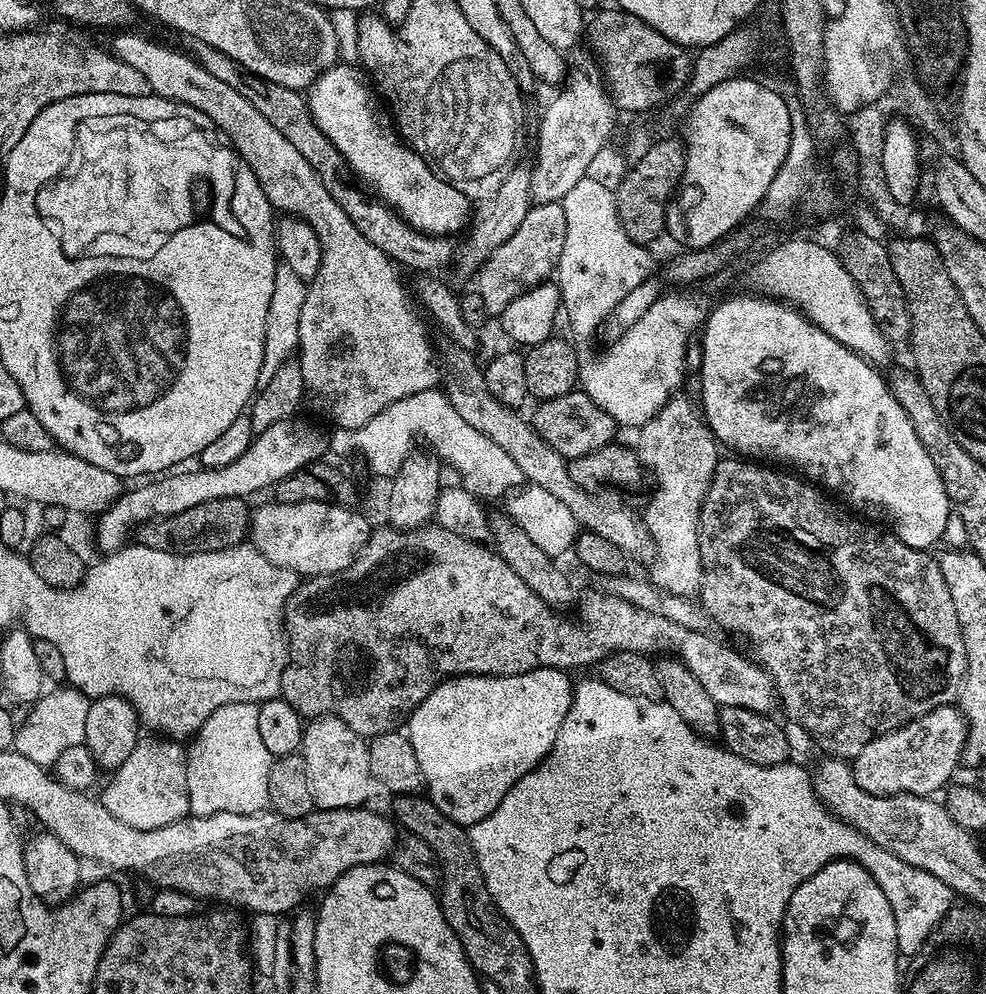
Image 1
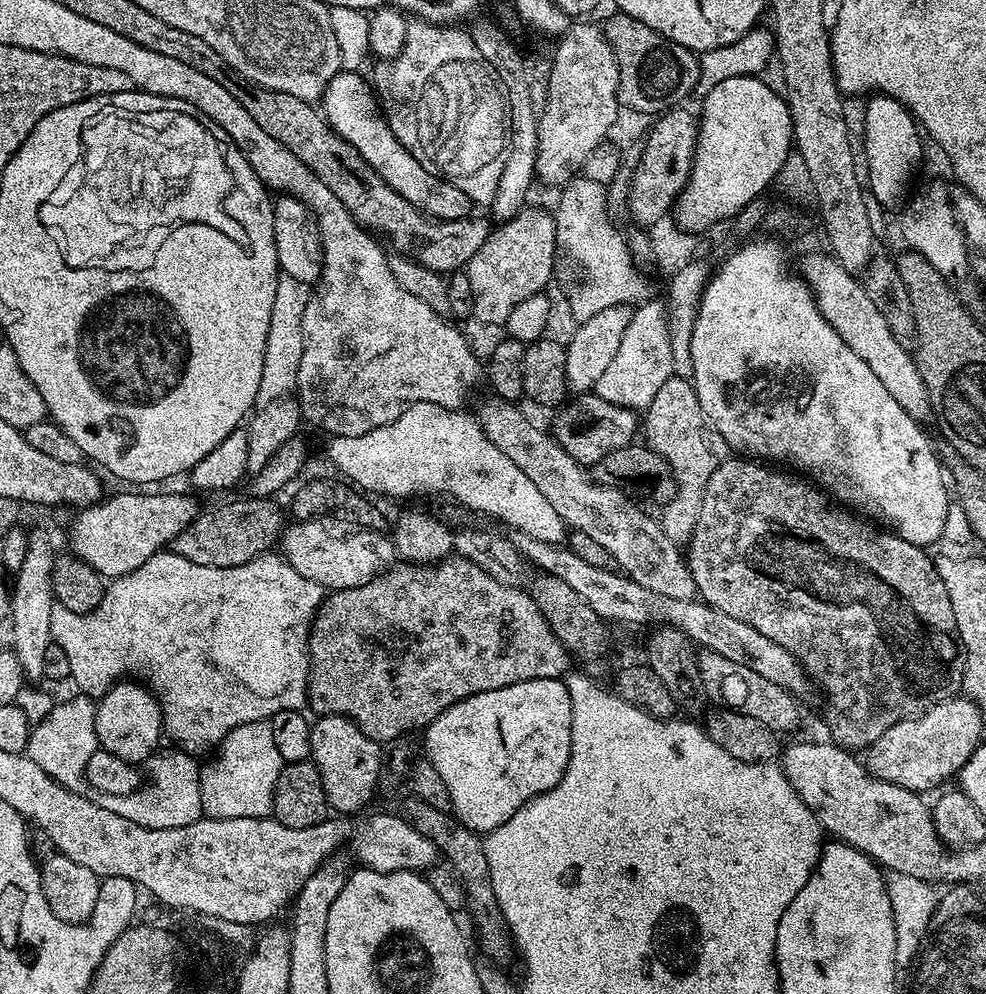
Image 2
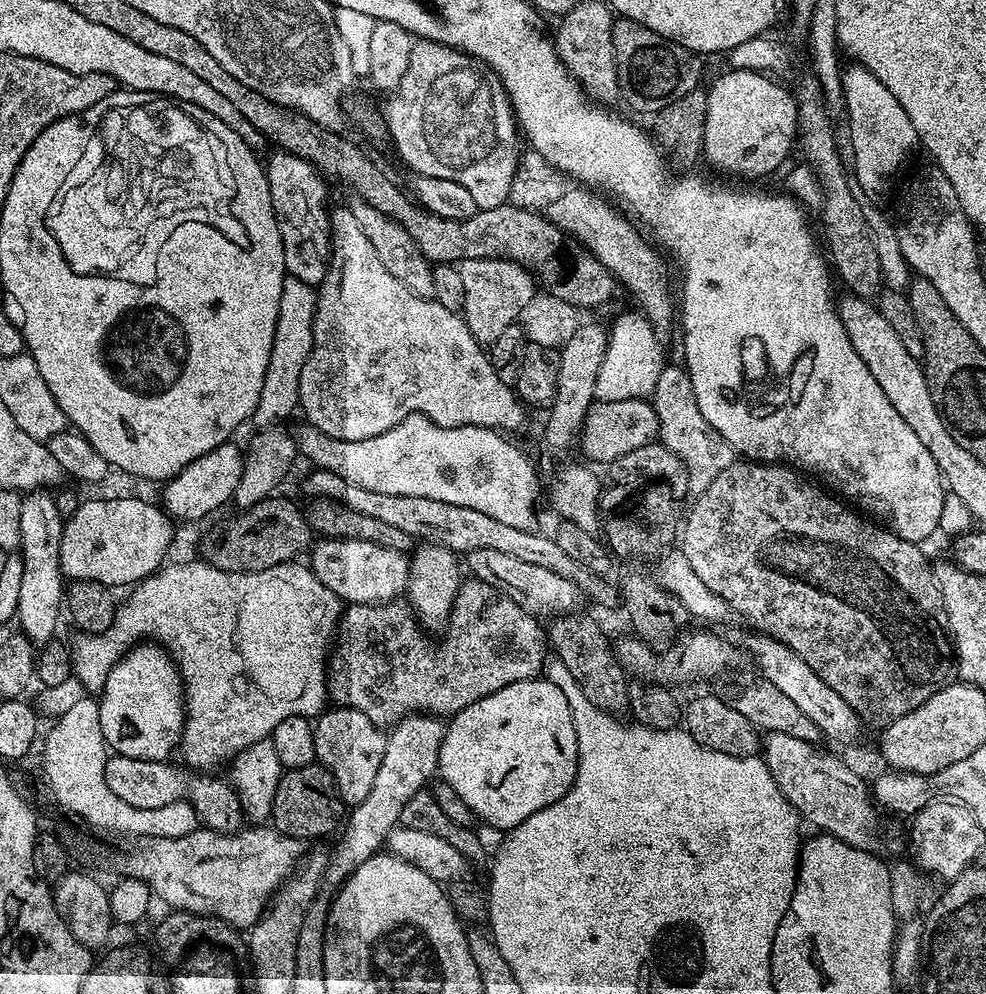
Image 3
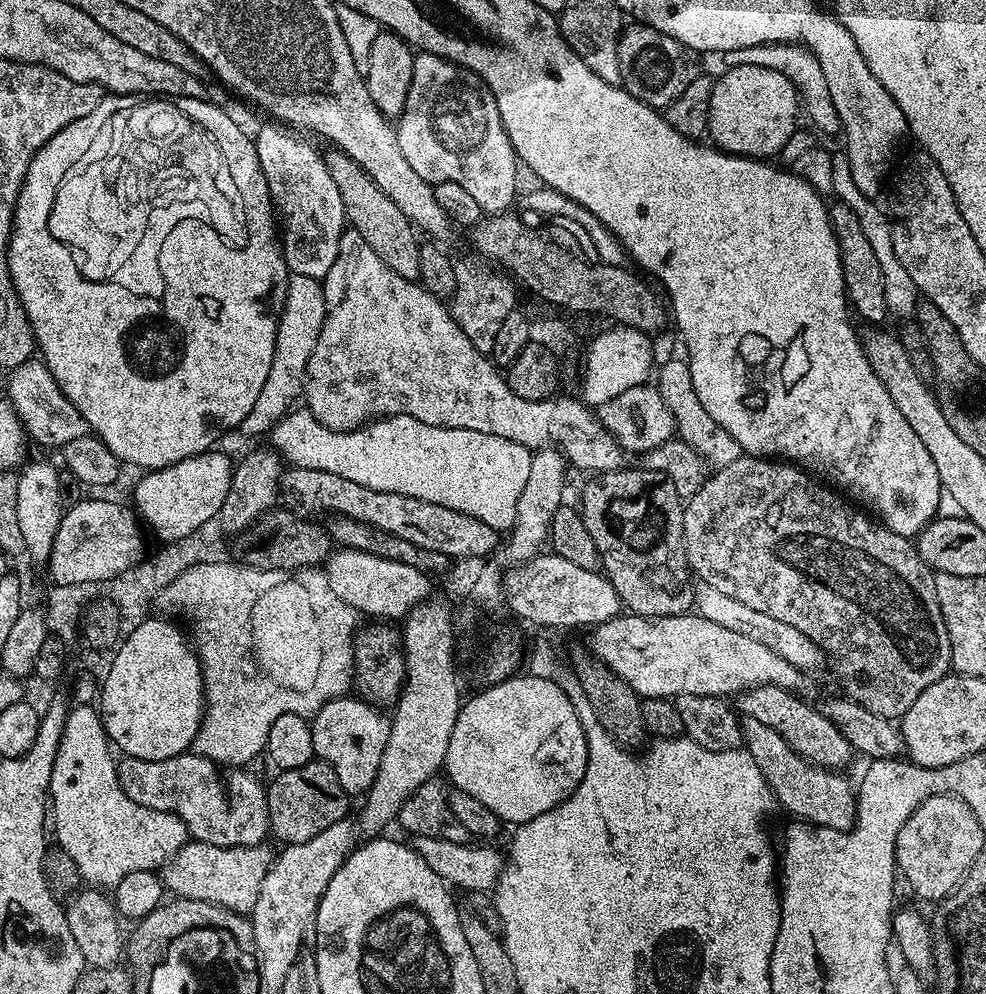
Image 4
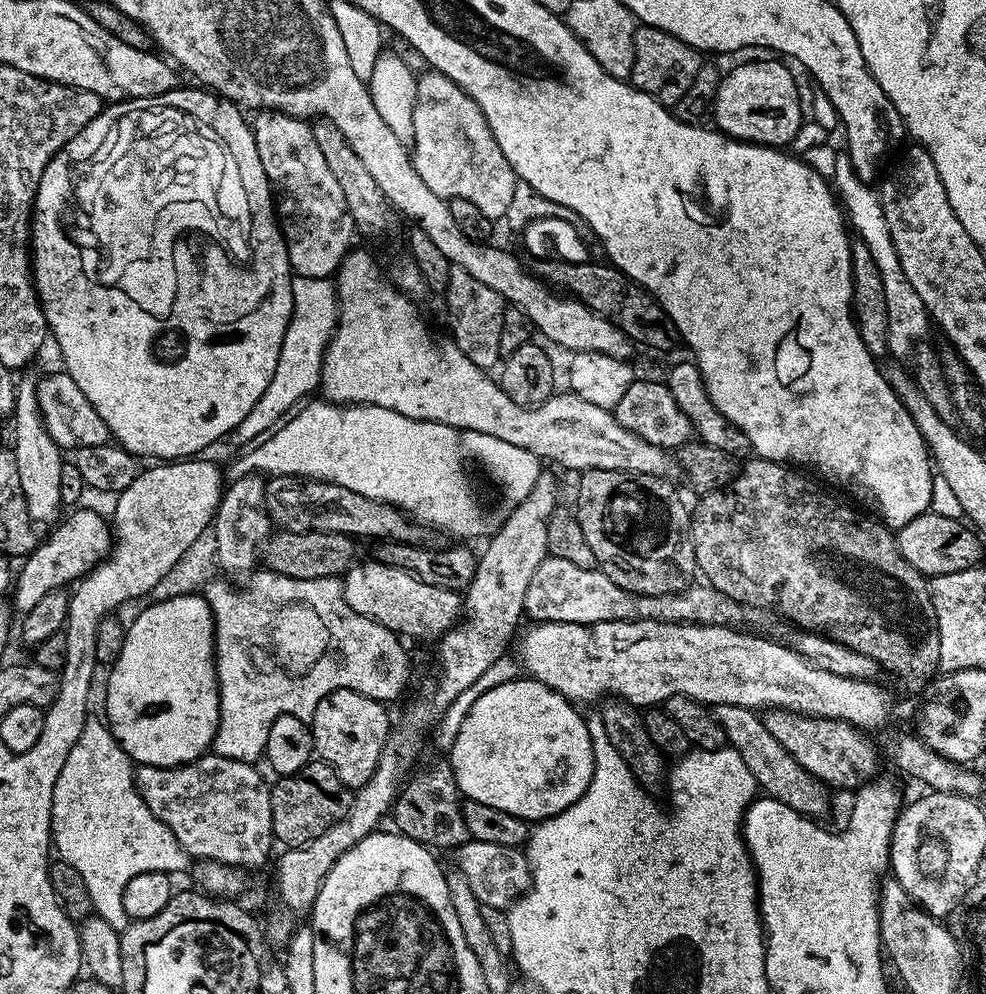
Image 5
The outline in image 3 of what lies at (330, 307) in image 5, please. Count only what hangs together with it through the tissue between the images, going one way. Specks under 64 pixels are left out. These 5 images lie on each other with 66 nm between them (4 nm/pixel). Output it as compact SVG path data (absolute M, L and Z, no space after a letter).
M288 276L290 288L282 290L280 299L280 309L278 310L278 322L274 330L274 346L270 350L270 362L266 366L266 378L262 382L262 394L256 403L256 409L252 411L251 423L256 423L257 429L267 428L284 422L284 419L293 411L297 411L299 402L299 379L302 368L306 363L307 356L311 352L312 346L312 327L314 326L315 308L317 299L317 289L311 284L302 282L298 278Z

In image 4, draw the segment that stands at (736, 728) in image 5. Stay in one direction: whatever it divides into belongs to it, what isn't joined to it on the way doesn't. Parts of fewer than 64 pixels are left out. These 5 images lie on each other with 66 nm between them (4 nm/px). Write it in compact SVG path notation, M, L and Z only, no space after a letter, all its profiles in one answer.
M743 717L744 748L754 758L762 778L770 786L775 803L788 812L793 812L800 822L815 824L817 828L833 828L847 832L856 823L856 792L848 785L848 780L839 771L819 768L792 749L780 734L762 726L755 718Z

